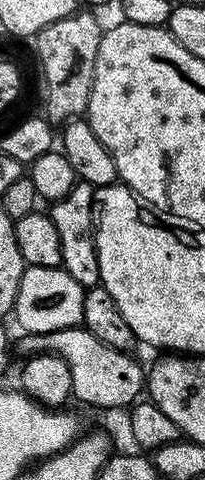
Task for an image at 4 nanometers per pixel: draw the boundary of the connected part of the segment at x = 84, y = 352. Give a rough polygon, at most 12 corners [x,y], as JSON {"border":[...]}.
{"border":[[82,325],[22,335],[23,356],[69,364],[72,395],[99,410],[130,407],[145,370]]}

